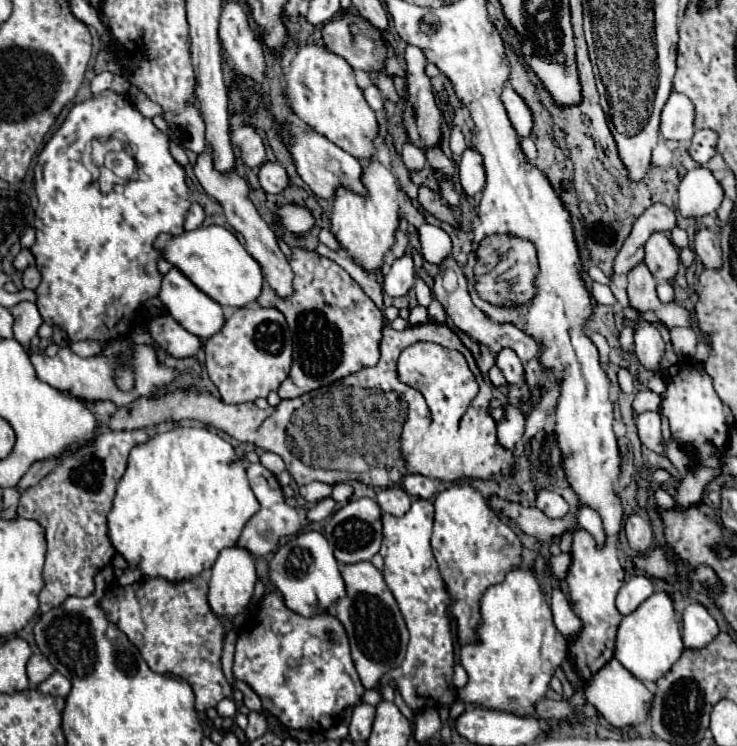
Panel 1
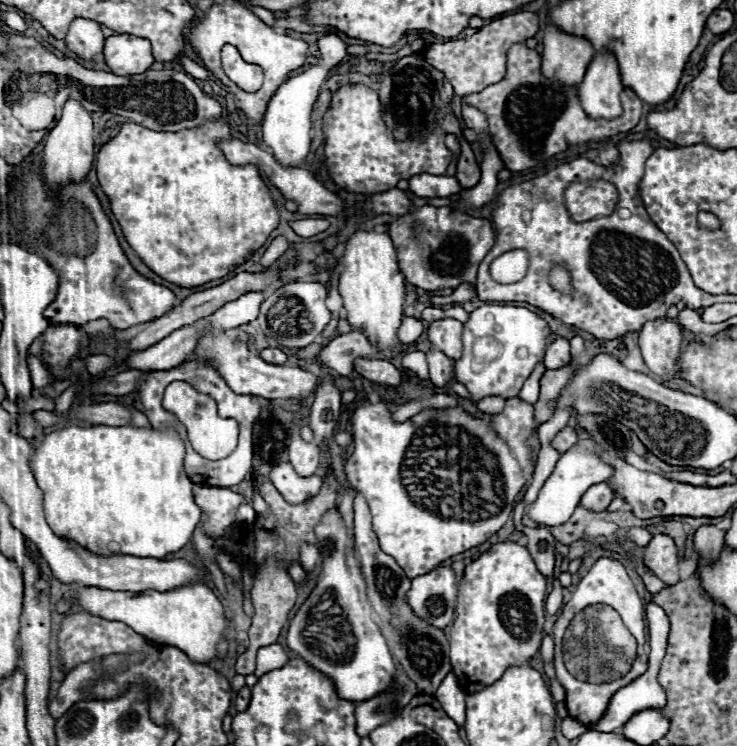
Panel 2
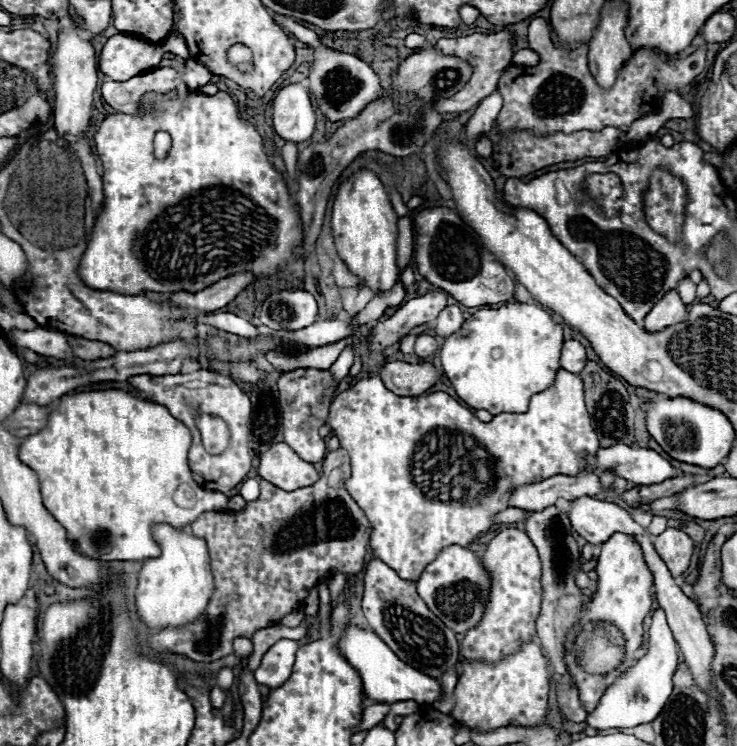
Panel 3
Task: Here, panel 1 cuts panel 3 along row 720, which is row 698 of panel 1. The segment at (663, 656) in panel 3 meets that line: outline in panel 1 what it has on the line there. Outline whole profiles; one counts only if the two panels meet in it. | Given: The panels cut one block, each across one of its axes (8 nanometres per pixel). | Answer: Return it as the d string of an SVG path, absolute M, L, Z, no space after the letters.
M612 658L606 666L602 666L602 670L590 676L584 686L584 696L616 728L644 722L652 704L652 692L638 678L634 678L616 658Z

